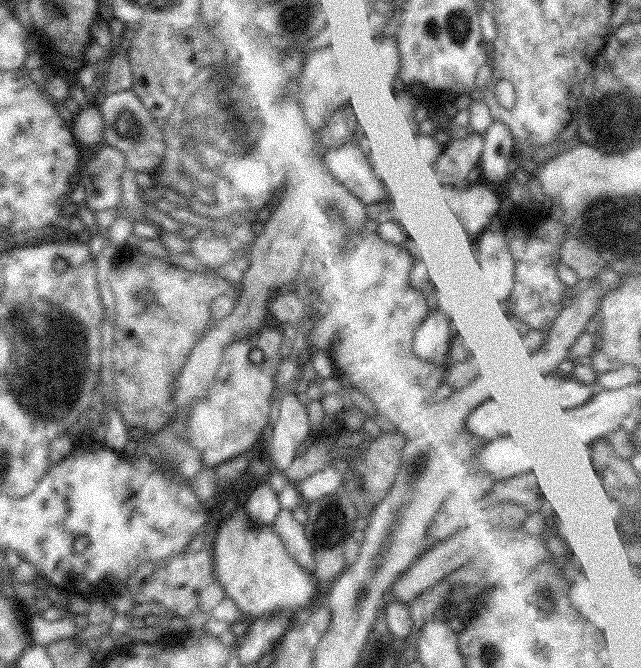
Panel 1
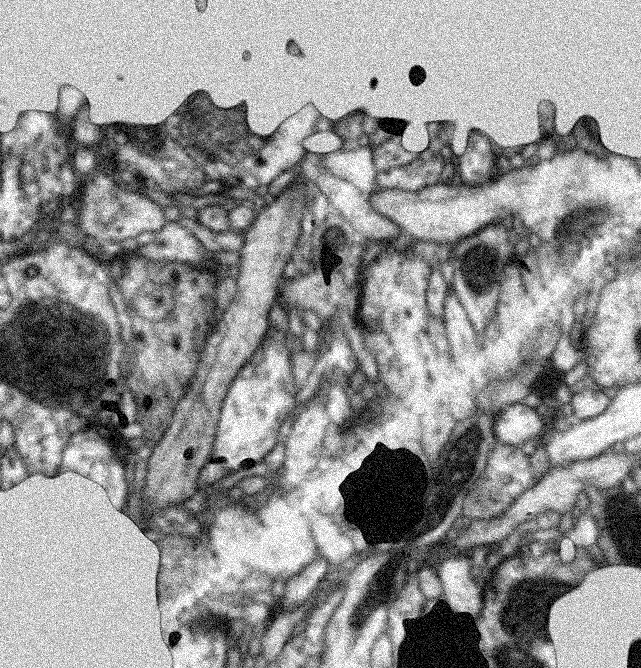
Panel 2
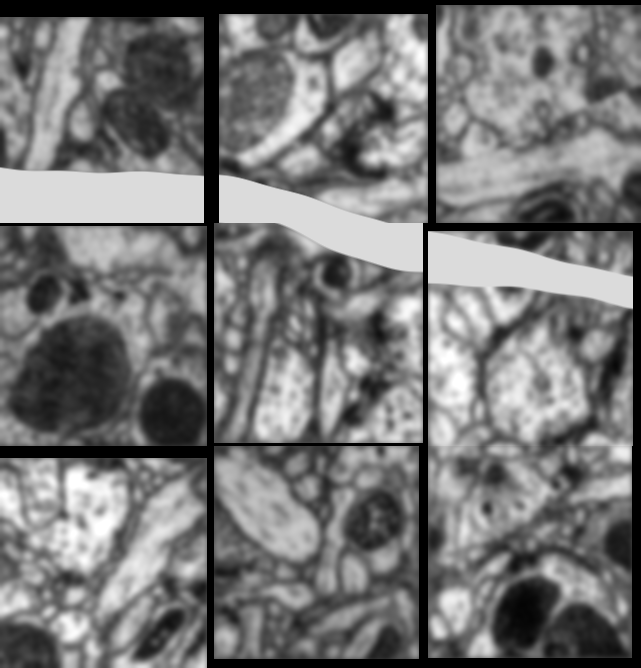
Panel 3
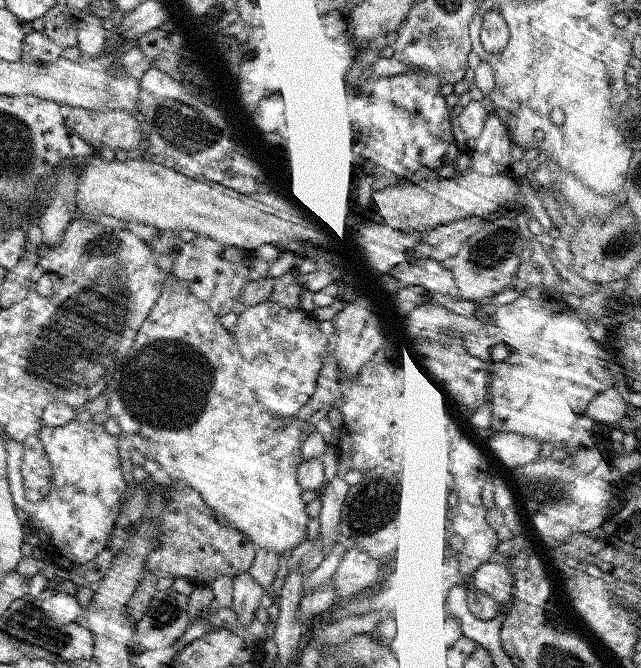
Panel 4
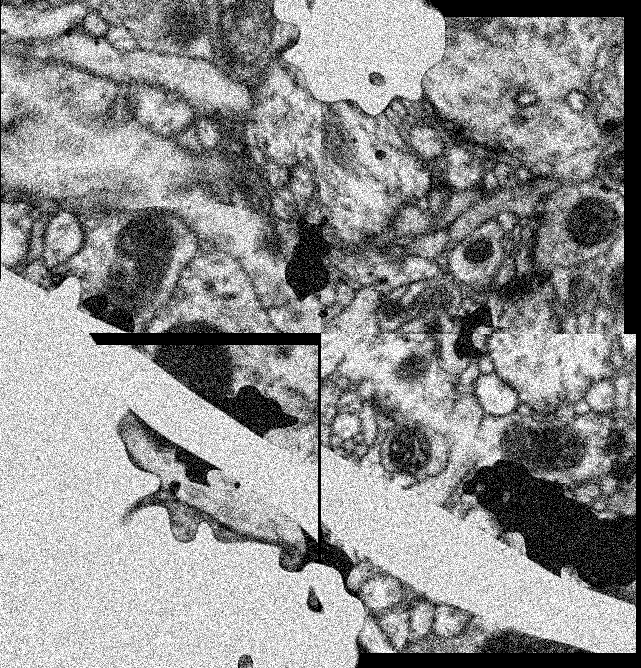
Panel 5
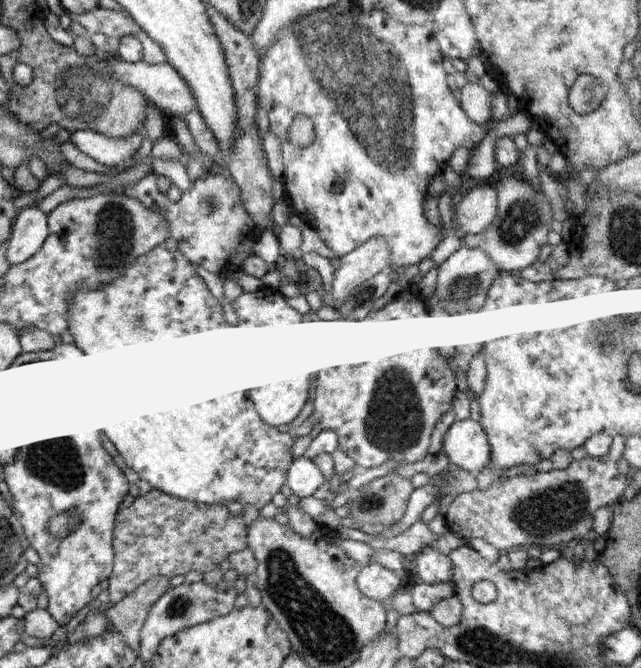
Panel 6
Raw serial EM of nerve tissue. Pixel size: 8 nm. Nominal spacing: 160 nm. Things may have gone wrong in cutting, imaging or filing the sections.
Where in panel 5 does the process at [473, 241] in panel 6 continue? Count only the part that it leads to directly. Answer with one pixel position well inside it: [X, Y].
[478, 259]

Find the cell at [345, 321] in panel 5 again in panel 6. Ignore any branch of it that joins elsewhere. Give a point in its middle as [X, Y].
[375, 256]

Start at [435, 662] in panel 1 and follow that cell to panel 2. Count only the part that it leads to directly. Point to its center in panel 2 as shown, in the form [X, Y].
[463, 595]

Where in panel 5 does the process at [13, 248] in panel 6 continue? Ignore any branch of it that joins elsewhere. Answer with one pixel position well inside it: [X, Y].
[64, 239]

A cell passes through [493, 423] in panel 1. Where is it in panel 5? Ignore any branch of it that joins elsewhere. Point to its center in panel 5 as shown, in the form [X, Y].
[493, 396]

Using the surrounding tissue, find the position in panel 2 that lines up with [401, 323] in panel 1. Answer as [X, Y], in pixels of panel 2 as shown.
[424, 338]

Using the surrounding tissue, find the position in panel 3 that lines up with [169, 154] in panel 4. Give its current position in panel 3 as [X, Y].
[126, 151]

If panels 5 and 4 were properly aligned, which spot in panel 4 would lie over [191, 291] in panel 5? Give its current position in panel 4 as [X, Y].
[160, 311]

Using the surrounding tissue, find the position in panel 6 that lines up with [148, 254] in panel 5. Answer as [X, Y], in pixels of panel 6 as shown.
[108, 242]

